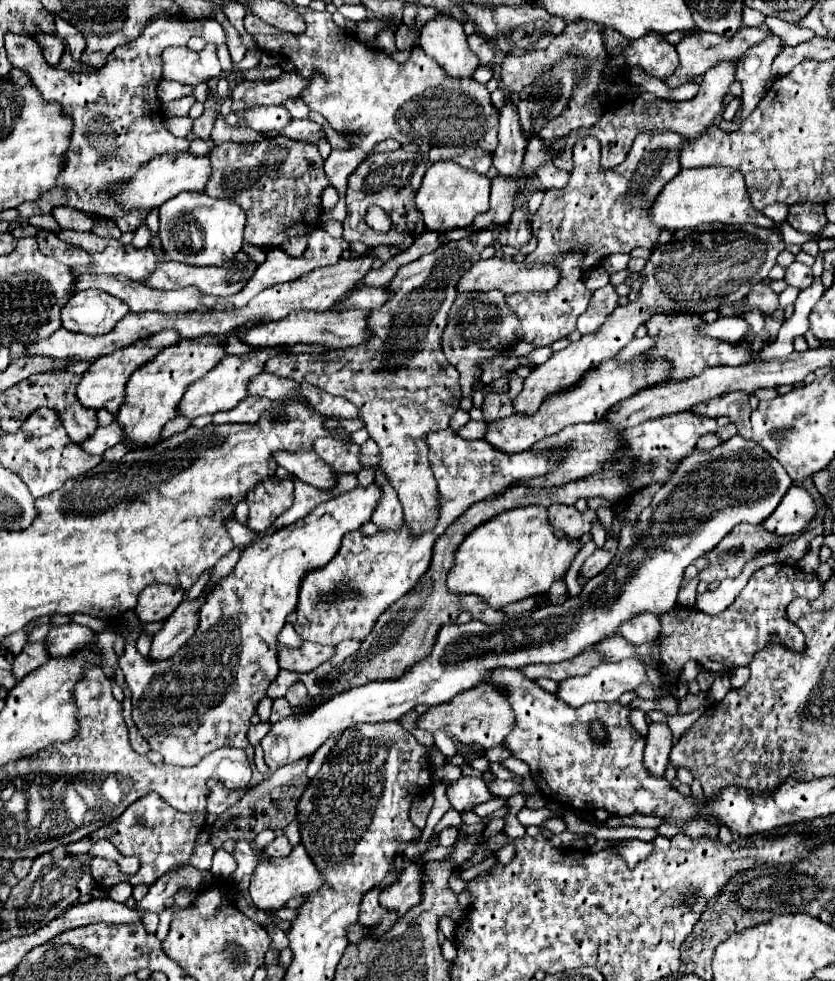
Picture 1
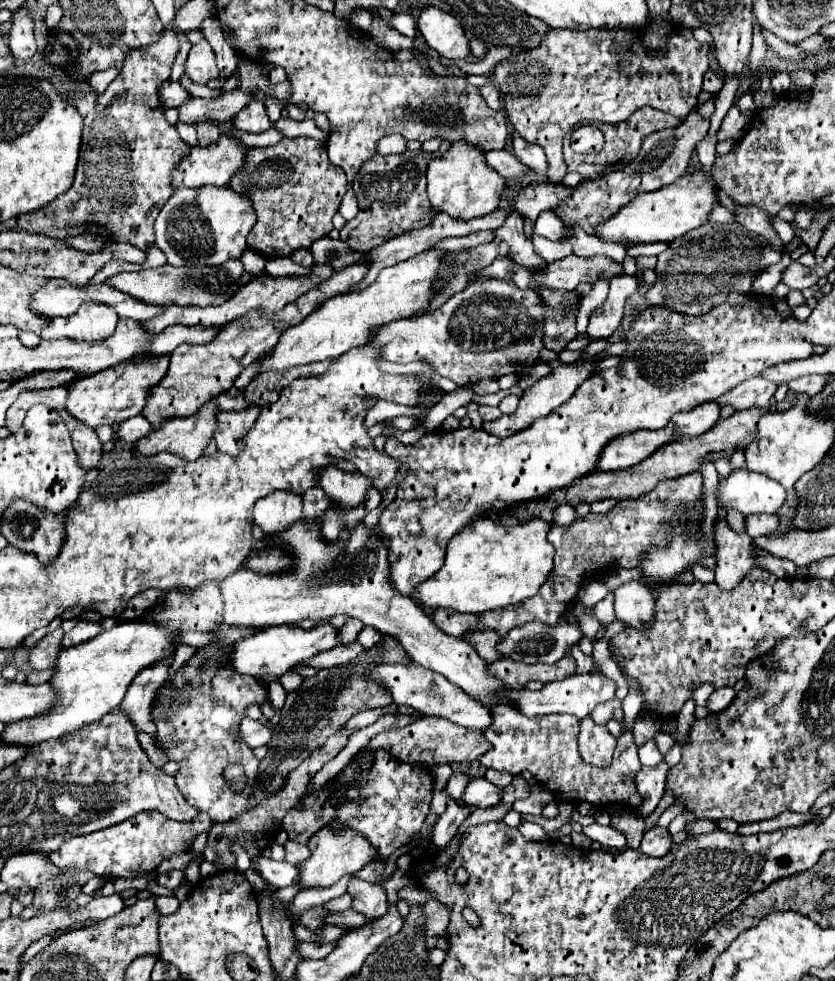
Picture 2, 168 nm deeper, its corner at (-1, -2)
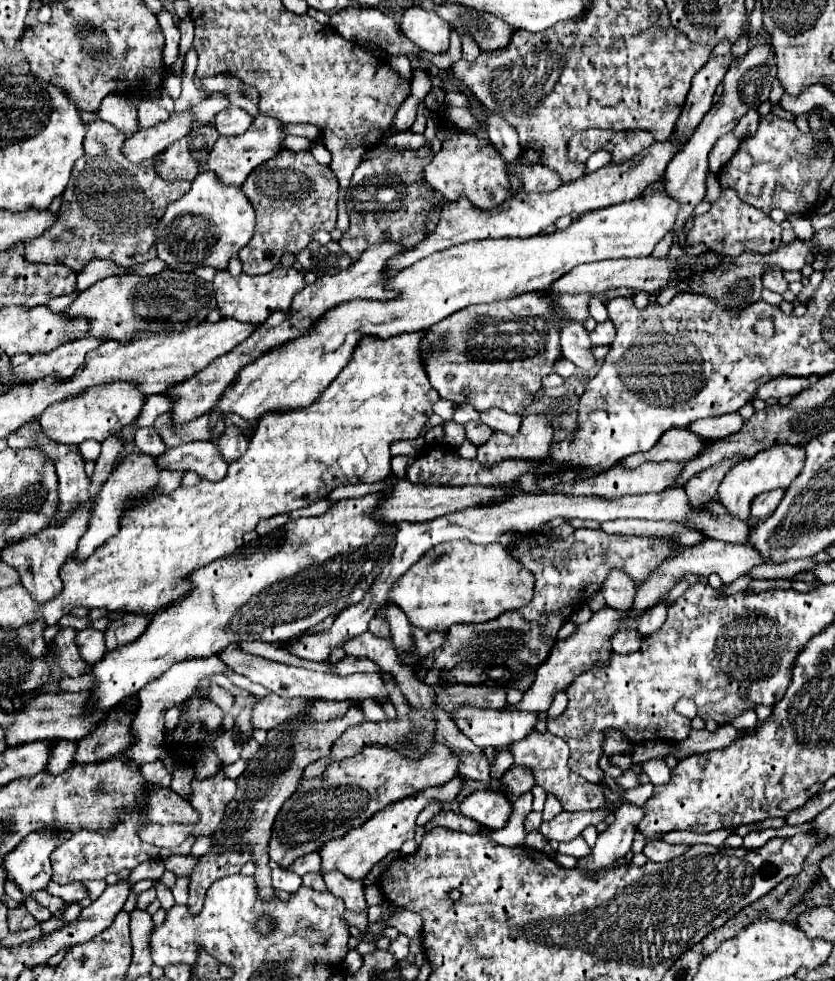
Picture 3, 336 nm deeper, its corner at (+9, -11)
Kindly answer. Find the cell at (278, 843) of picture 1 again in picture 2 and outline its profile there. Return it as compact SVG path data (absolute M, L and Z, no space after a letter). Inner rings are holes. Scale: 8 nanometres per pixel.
M288 840L286 844L284 844L284 850L286 850L286 862L290 862L290 864L298 864L298 862L304 862L308 856L310 856L310 850L306 848L306 846L302 846L302 844L298 844L298 842L292 842L292 840Z

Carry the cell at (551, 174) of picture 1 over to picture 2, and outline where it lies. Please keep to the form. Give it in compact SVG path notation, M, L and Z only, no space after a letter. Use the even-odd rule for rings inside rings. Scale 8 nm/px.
M514 134L514 154L522 164L532 168L540 178L546 178L548 160L546 160L546 154L540 146L530 144L524 138L518 138L518 134Z

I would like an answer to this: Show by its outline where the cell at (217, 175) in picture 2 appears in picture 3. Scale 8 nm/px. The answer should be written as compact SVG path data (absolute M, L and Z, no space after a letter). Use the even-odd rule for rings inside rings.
M258 115L258 117L254 117L254 121L246 133L236 135L236 137L220 137L216 141L214 149L210 151L208 163L204 163L200 169L216 171L216 175L220 175L222 183L242 185L246 181L246 177L252 173L252 169L274 159L282 151L282 141L284 141L284 125L278 119Z

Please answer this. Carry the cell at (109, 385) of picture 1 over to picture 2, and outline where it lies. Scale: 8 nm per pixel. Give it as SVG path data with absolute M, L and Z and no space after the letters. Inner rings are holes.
M150 356L140 360L128 360L122 364L116 364L112 368L106 368L98 374L78 378L70 384L70 394L66 408L68 412L82 420L84 424L98 428L102 424L118 424L126 418L138 416L142 412L142 406L146 404L146 390L154 386L154 382L162 380L162 376L168 370L170 356Z

